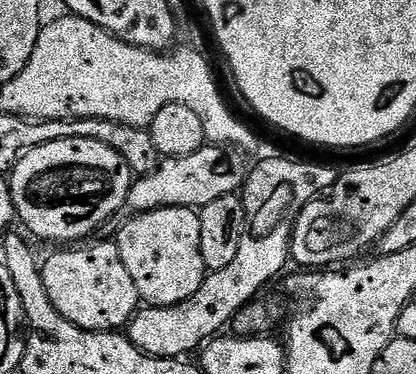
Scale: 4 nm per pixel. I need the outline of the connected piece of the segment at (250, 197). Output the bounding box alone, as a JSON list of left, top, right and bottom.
[126,156,334,358]

